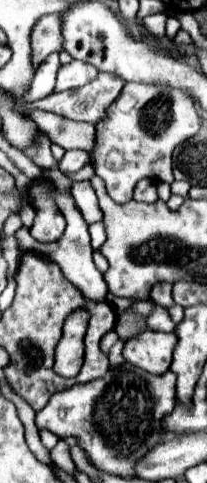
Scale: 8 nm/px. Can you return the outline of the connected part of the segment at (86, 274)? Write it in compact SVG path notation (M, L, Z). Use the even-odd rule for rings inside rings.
M38 177L34 179L36 183L46 183L46 187L50 187L50 195L54 195L54 201L58 205L58 209L62 211L64 219L66 219L66 231L62 235L62 239L58 239L56 243L42 244L33 239L30 235L29 229L21 227L17 233L16 238L20 249L23 253L34 252L42 257L48 257L50 261L58 263L58 267L62 269L64 277L74 283L88 299L94 299L94 301L104 301L106 299L106 293L108 293L108 287L102 279L102 273L94 267L94 261L92 261L92 247L90 247L90 235L88 235L88 223L82 219L82 213L78 211L76 203L74 203L74 197L70 195L70 191L60 191L56 187L56 183L50 179L50 177Z

